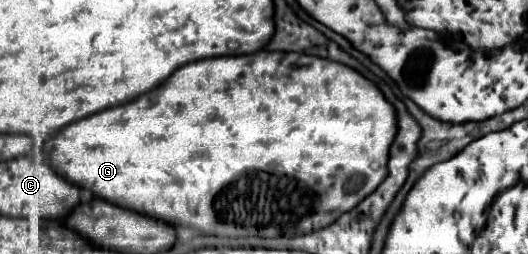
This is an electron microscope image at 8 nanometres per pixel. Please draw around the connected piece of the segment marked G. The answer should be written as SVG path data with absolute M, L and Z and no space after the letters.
M264 49L252 55L210 57L182 65L160 87L136 97L134 101L110 107L106 111L100 111L98 115L80 119L78 123L70 123L70 127L62 129L52 141L44 145L44 151L52 157L52 165L62 177L66 175L66 179L78 183L82 189L88 189L94 195L108 199L110 203L118 203L142 215L150 215L174 225L190 225L222 237L298 237L328 227L330 223L334 223L334 219L362 203L362 199L366 199L386 179L390 143L394 141L396 133L396 107L384 97L376 83L360 75L356 69L314 55Z

